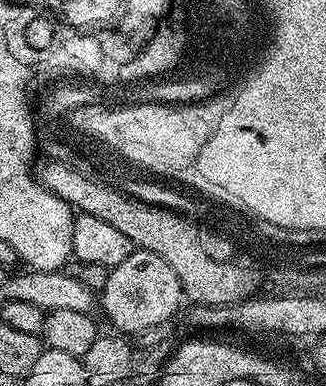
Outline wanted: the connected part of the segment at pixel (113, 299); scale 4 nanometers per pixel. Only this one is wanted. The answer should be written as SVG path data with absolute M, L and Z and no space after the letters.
M135 249L128 257L121 259L121 263L110 266L110 273L105 280L105 287L102 289L103 311L108 319L116 325L118 332L123 335L140 335L157 324L165 324L176 316L179 304L184 304L185 294L183 284L177 279L173 267L161 259L161 255L153 255L144 249Z

